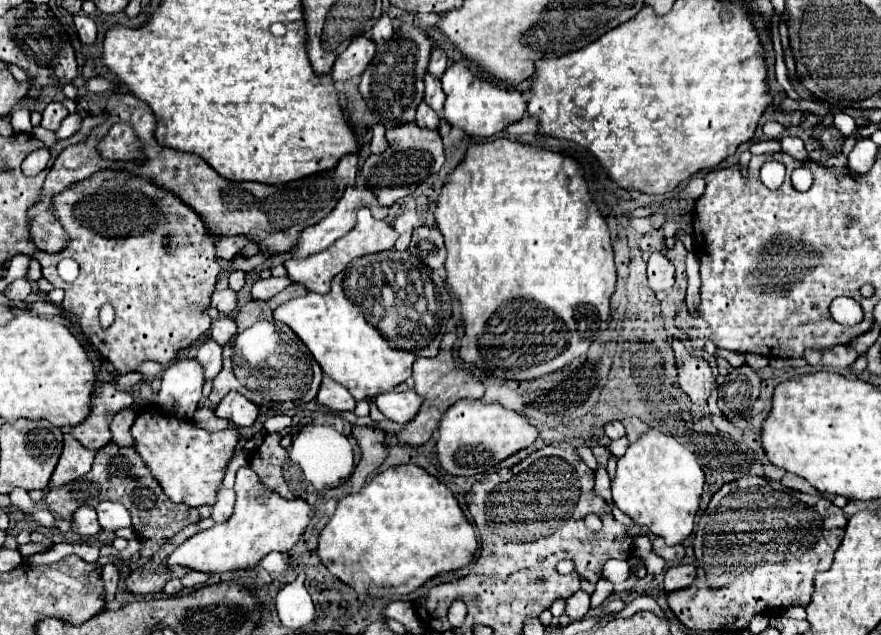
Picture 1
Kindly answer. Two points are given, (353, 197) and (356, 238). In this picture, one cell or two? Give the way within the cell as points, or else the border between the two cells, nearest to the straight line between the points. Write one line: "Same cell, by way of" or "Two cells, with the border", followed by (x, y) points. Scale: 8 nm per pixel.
Two cells, with the border (290, 260), (305, 260), (335, 244), (336, 240), (345, 236), (355, 226), (357, 213), (360, 208), (369, 208), (374, 218), (388, 220)

